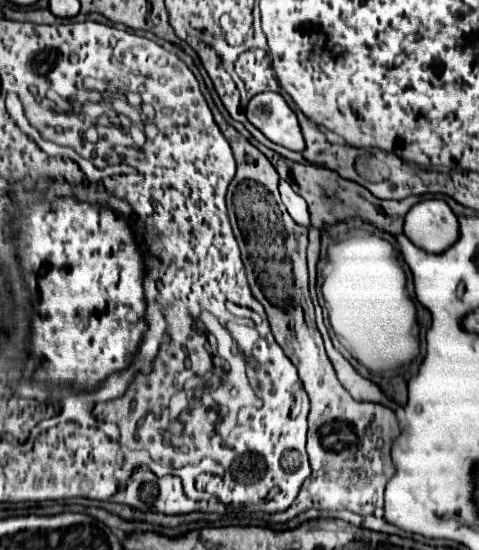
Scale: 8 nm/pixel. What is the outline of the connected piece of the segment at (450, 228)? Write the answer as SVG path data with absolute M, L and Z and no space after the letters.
M441 199L421 201L405 217L405 235L417 247L431 253L441 253L451 247L459 237L457 227L453 211Z

